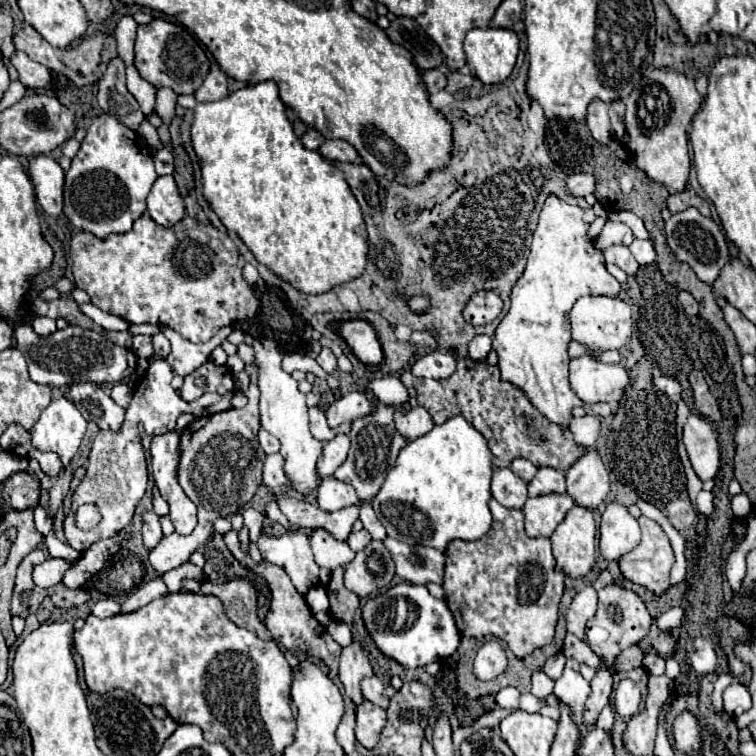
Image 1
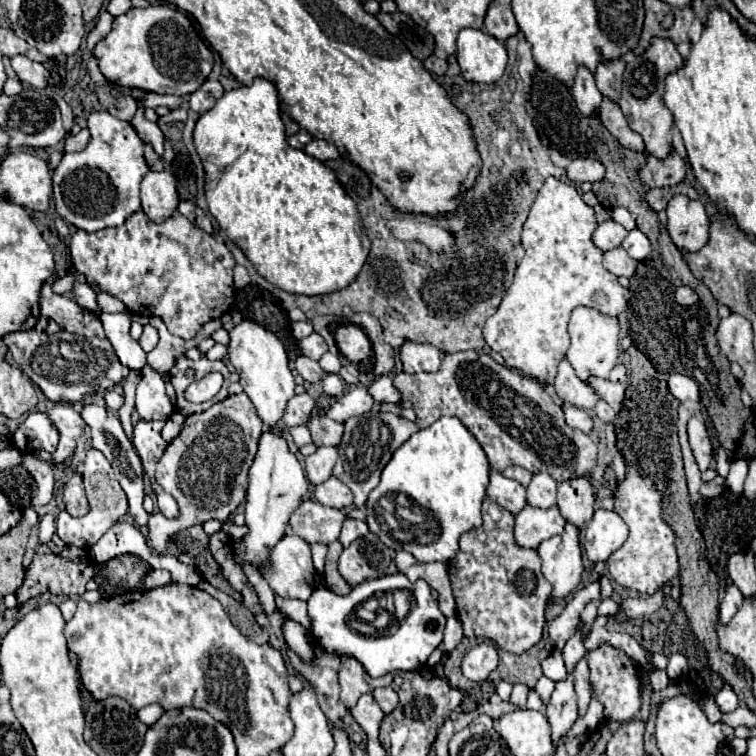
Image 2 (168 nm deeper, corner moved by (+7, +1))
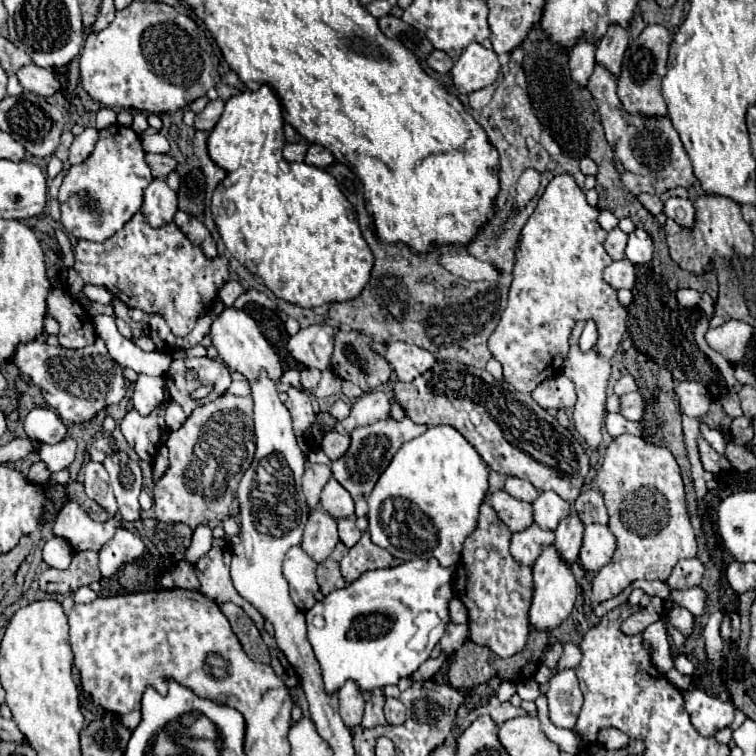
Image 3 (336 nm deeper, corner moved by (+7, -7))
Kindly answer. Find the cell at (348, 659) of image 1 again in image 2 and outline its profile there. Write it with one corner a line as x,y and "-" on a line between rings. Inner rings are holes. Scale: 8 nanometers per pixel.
342,657
342,665
340,665
340,701
352,709
360,695
368,693
370,687
364,681
364,667
354,659
354,657

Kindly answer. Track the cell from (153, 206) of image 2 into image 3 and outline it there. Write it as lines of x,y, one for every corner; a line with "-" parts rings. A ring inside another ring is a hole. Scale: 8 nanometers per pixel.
154,179
144,191
142,213
152,227
164,227
172,223
178,211
178,197
166,185
164,179

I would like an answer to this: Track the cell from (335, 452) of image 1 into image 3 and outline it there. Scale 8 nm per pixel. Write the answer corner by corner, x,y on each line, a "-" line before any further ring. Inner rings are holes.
312,463
306,465
306,473
302,477
302,491
312,509
318,505
320,493
330,477
332,477
332,471
328,465
312,465

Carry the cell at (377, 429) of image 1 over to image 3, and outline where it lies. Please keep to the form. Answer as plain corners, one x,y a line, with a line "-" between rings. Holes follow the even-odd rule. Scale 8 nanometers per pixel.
404,417
402,421
394,421
394,419
376,421
376,423
366,425
366,427
356,427
350,433
352,443
340,459
332,461
332,473
334,473
334,479
352,495
352,499
356,503
356,517
366,517
368,497
370,497
378,477
384,473
384,469
390,465
392,457
400,449
400,445
404,441
410,441
410,439
422,435
424,431
426,431
426,425
416,425
414,421

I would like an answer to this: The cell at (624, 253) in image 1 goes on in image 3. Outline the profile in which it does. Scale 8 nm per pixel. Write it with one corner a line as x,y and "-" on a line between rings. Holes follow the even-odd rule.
626,259
620,261
612,261
606,269
604,269
604,281
608,285
612,285
614,289
632,289
634,287
634,265

